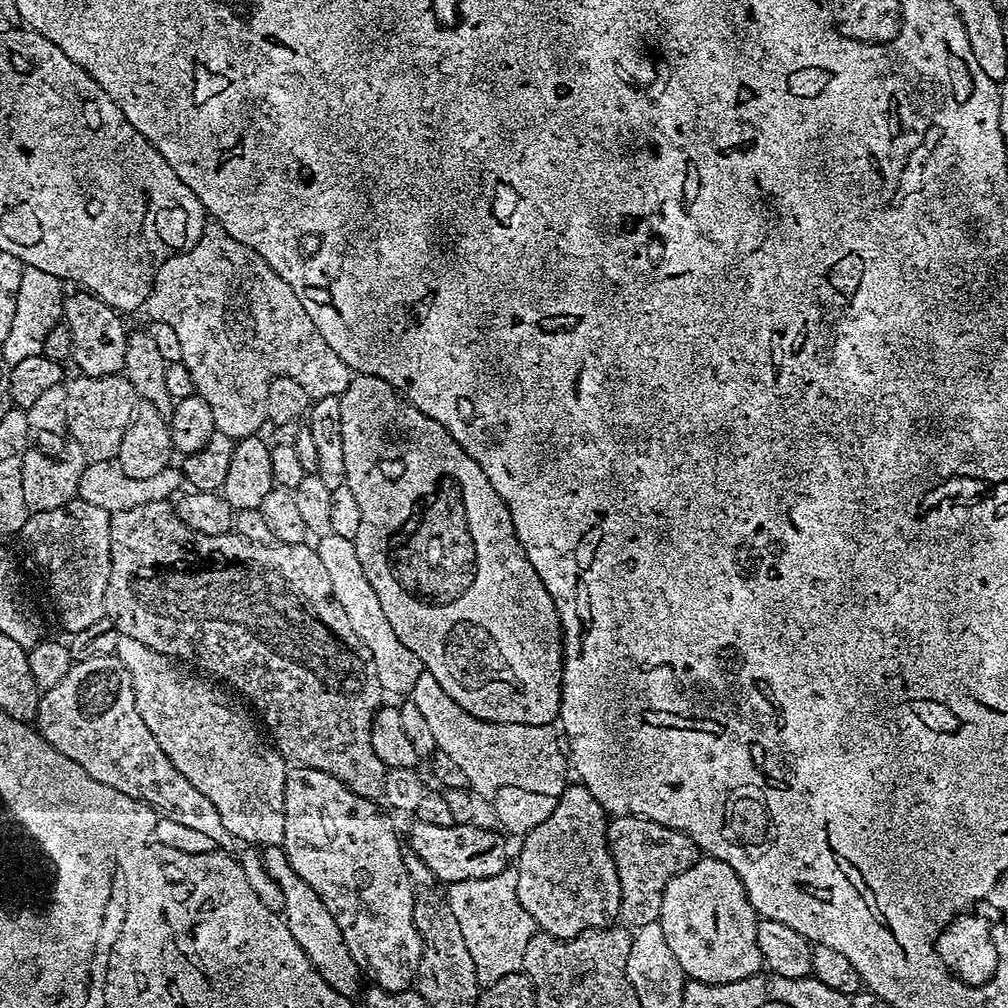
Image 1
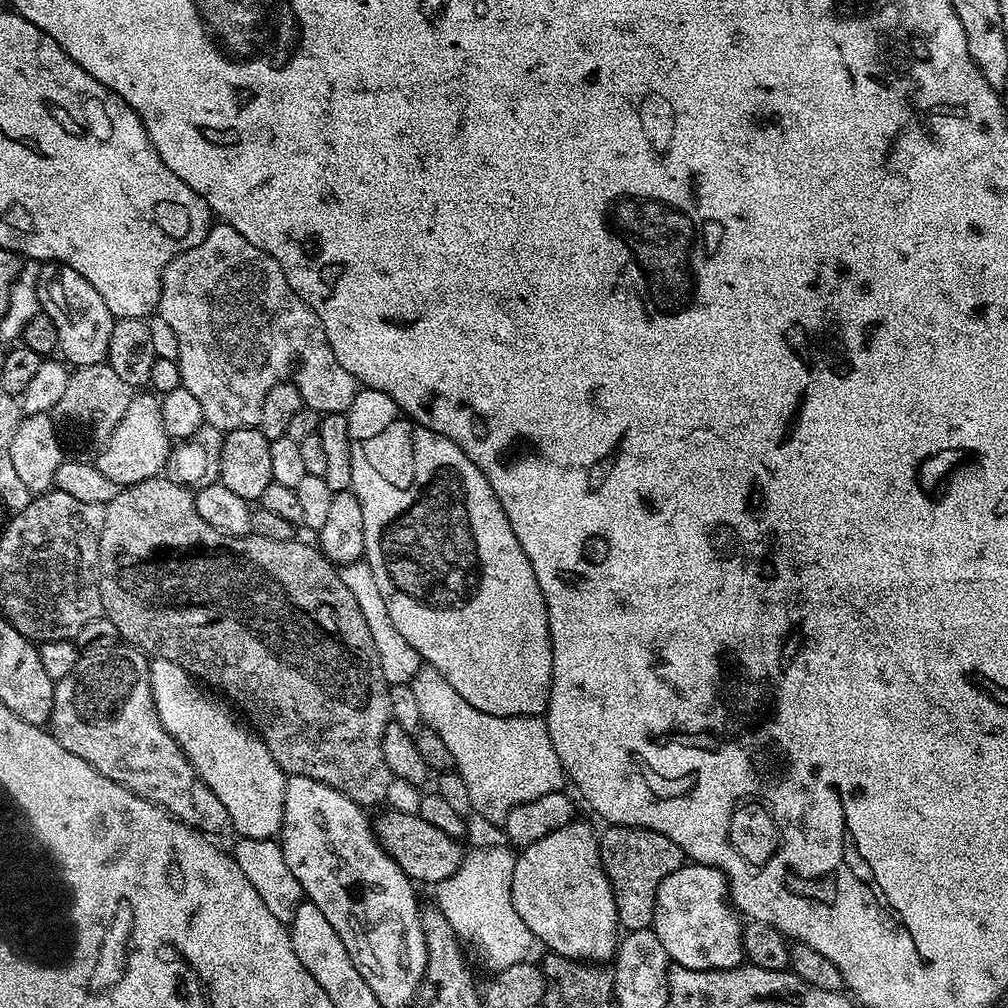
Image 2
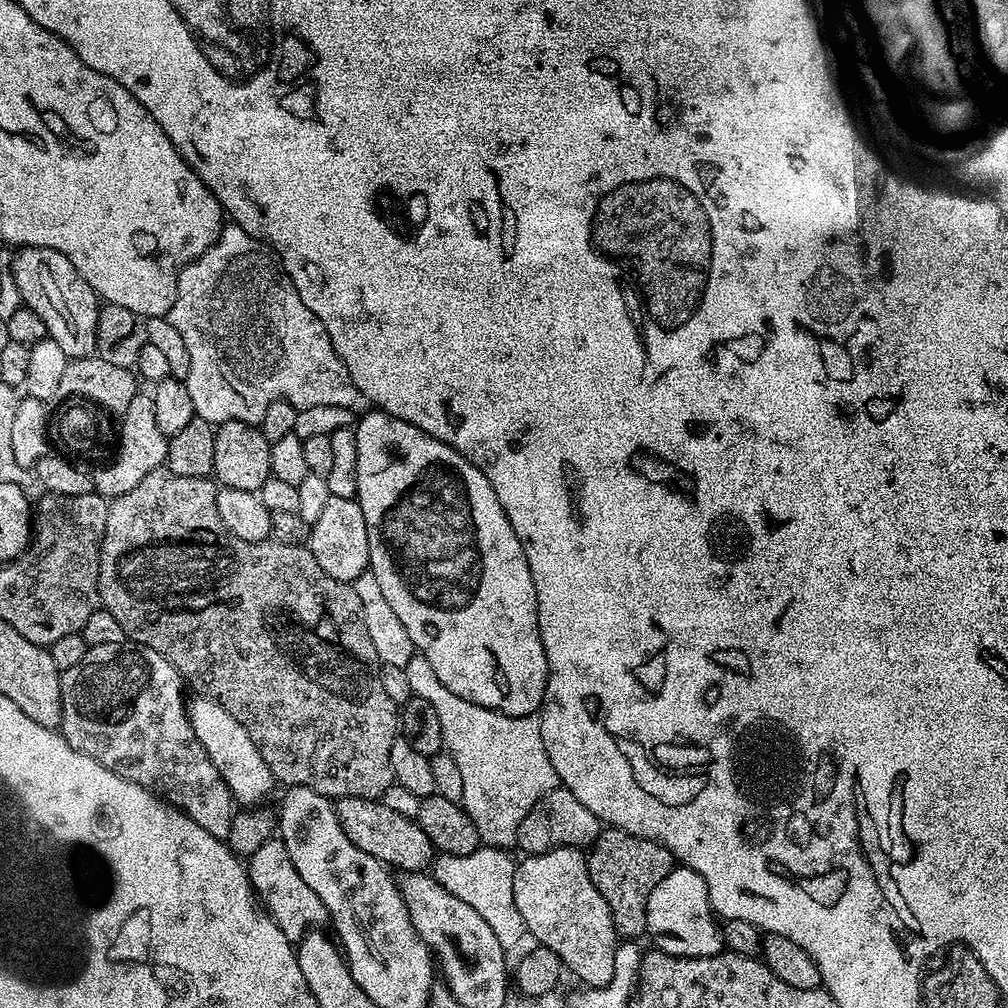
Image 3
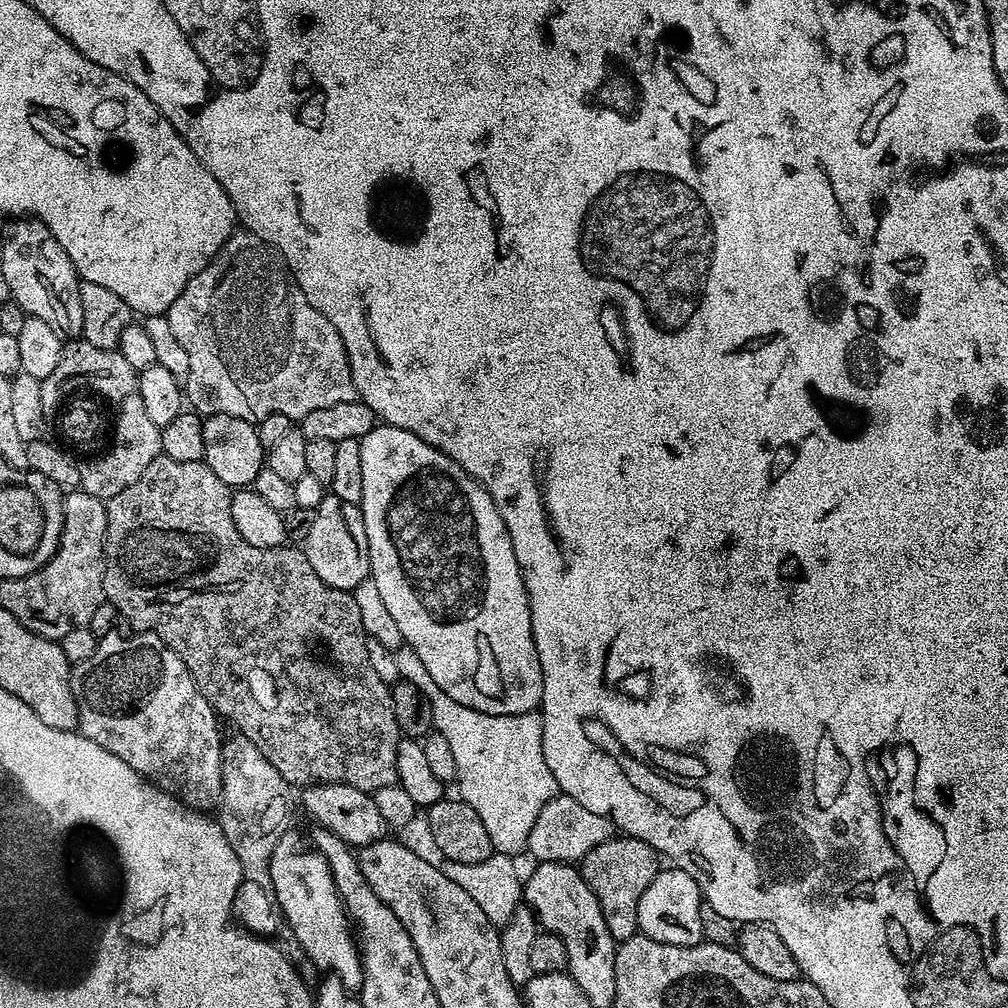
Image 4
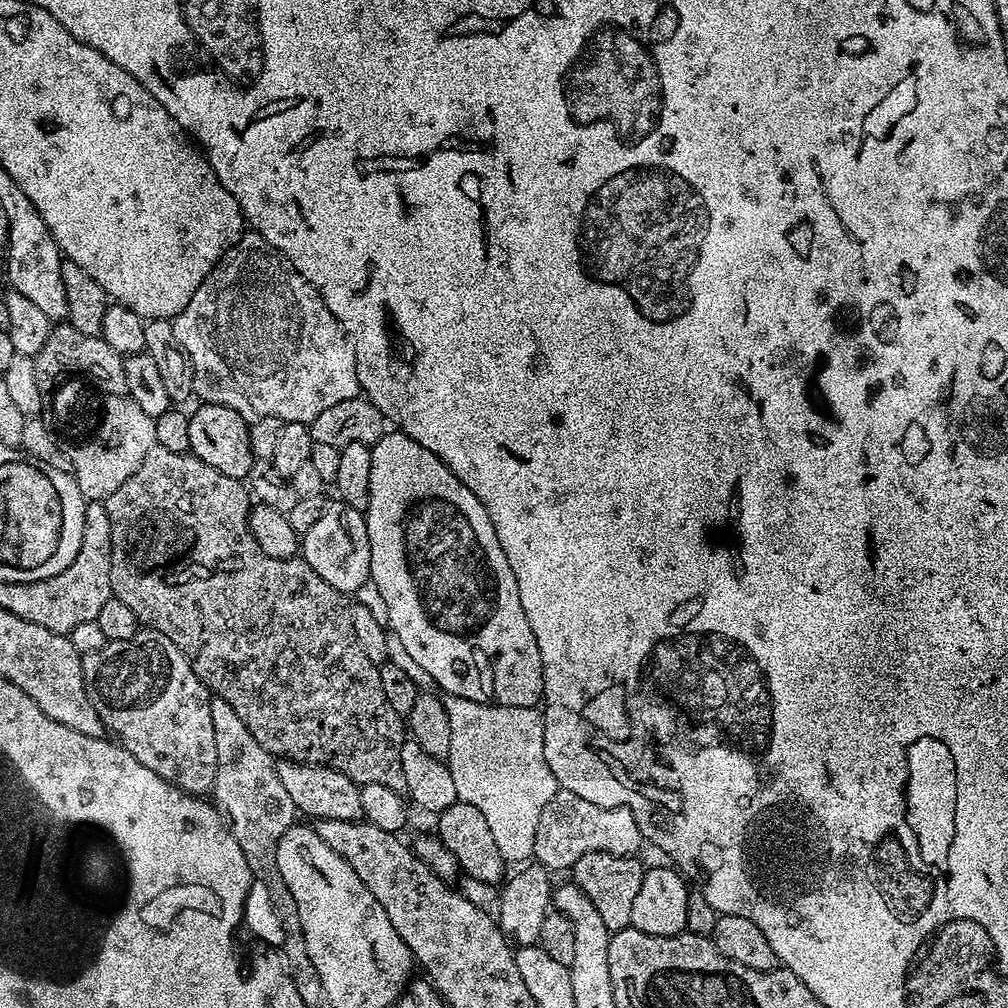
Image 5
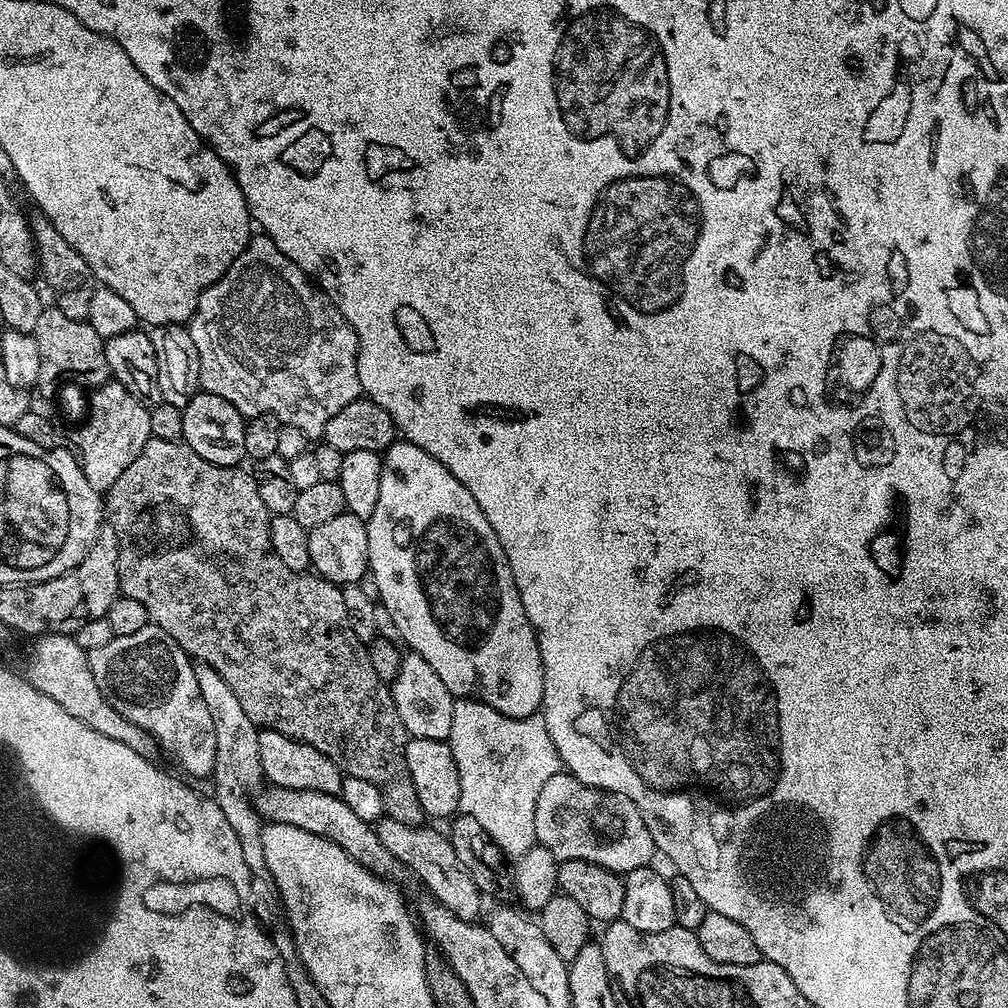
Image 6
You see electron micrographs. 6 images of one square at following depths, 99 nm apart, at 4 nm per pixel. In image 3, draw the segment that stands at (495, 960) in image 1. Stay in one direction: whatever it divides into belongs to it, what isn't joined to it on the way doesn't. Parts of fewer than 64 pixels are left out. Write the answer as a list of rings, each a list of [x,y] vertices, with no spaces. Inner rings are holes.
[[[482,846],[474,850],[474,854],[458,854],[457,856],[437,855],[430,865],[430,875],[454,898],[462,898],[466,906],[471,906],[482,919],[494,930],[494,938],[506,950],[525,939],[526,929],[522,922],[522,914],[518,914],[518,906],[514,906],[514,874],[517,861],[511,860],[509,853],[502,848]]]

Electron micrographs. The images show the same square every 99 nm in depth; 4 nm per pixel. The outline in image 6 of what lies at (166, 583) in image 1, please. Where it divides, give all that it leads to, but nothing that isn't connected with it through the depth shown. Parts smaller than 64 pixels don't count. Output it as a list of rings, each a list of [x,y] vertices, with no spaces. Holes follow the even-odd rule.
[[[157,436],[142,446],[142,454],[126,466],[126,471],[118,477],[118,482],[110,486],[106,493],[106,520],[112,525],[114,534],[118,534],[118,578],[120,591],[125,596],[135,598],[146,606],[149,621],[157,624],[182,651],[188,653],[193,661],[209,664],[222,678],[226,678],[226,686],[234,690],[238,702],[242,702],[242,710],[250,722],[254,722],[261,729],[269,728],[278,734],[286,734],[290,738],[300,740],[303,744],[314,746],[326,758],[330,758],[341,770],[344,776],[366,778],[366,782],[374,782],[378,790],[382,790],[386,814],[403,824],[420,826],[426,817],[422,810],[422,802],[418,802],[418,794],[414,794],[414,781],[410,778],[410,770],[406,766],[404,747],[410,739],[408,732],[402,726],[402,718],[398,718],[398,710],[394,706],[392,689],[378,678],[374,666],[370,663],[367,647],[360,643],[360,639],[350,630],[350,618],[346,618],[346,602],[342,602],[341,585],[332,584],[329,580],[307,571],[295,572],[274,554],[270,542],[268,522],[270,514],[266,510],[266,502],[258,495],[258,486],[254,482],[251,471],[244,466],[231,468],[218,466],[214,462],[206,462],[202,454],[194,454],[194,450],[183,440],[163,440]]]

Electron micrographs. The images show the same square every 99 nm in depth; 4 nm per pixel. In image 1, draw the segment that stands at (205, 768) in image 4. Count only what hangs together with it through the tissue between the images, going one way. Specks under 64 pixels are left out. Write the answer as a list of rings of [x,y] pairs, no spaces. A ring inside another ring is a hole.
[[[103,656],[102,658],[86,658],[86,662],[75,662],[72,669],[58,682],[58,686],[47,689],[40,697],[40,705],[36,711],[35,727],[38,729],[41,738],[54,750],[66,754],[70,762],[78,762],[90,778],[98,778],[105,786],[114,786],[114,790],[122,790],[130,798],[139,800],[141,804],[149,809],[157,808],[164,816],[169,816],[176,824],[205,836],[212,846],[231,845],[233,839],[231,834],[222,826],[222,818],[218,810],[214,810],[214,802],[194,790],[182,774],[166,758],[162,746],[158,746],[158,738],[146,730],[146,722],[138,714],[138,706],[134,702],[134,682],[130,670],[126,670],[123,662],[115,656]]]

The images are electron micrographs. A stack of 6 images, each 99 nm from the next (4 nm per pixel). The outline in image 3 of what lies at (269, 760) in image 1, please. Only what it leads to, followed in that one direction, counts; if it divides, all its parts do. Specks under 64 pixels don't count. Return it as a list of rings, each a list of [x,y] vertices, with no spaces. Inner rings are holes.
[[[196,696],[193,701],[193,704],[191,701],[187,705],[187,710],[194,734],[198,742],[202,742],[206,754],[210,754],[210,762],[218,766],[218,774],[222,774],[226,786],[232,791],[233,800],[240,806],[259,805],[256,804],[259,800],[264,800],[271,794],[274,781],[272,771],[266,766],[258,746],[254,746],[242,722],[238,722],[238,718],[233,718],[231,714],[226,714],[226,710],[218,706],[218,702],[208,700],[205,696]]]

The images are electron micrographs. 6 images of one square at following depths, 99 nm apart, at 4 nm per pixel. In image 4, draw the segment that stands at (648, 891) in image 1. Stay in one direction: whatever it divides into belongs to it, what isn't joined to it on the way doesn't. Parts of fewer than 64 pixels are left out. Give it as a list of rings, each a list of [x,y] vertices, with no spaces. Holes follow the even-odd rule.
[[[620,834],[602,842],[602,846],[594,846],[590,854],[586,854],[578,861],[578,867],[586,886],[594,890],[598,906],[602,906],[602,918],[606,918],[606,930],[610,930],[610,934],[618,942],[637,935],[638,902],[646,886],[654,882],[656,873],[662,868],[661,857],[656,851],[638,838]]]

